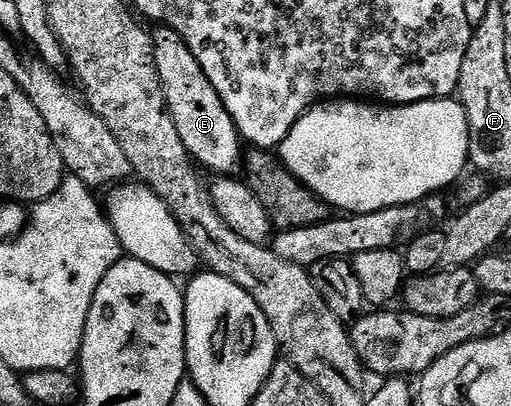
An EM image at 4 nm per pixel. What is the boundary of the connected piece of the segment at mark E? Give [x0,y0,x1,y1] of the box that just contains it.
[151,27,242,175]

